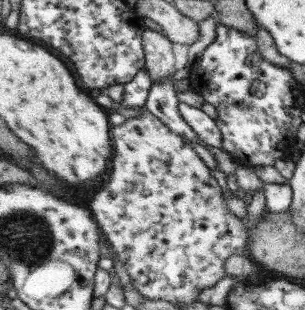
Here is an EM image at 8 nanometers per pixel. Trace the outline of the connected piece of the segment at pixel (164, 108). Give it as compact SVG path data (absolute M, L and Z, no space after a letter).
M169 78L169 80L163 80L163 82L155 82L147 99L147 105L144 108L157 116L177 134L201 145L201 139L199 139L197 132L191 128L191 125L180 114L180 102L177 100L173 81L172 78Z

